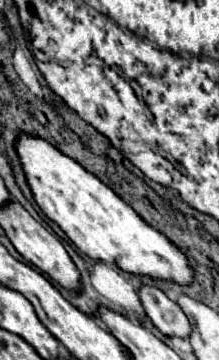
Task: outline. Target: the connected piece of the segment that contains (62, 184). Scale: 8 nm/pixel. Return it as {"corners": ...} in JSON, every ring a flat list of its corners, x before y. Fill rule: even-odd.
{"corners":[[23,134,17,140,17,154,39,208,49,220,59,224,59,228,83,254,99,262,115,264,129,274,165,280,179,286,189,286,193,282,195,270,191,268,187,256,157,228,149,226,97,176,87,172,69,156,61,154,49,142,29,134]]}

